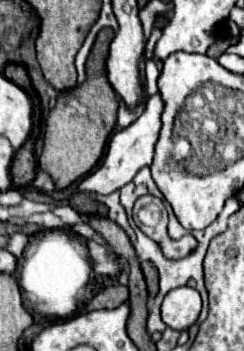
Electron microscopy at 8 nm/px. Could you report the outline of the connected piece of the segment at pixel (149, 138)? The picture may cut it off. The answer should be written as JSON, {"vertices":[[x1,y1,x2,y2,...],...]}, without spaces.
{"vertices":[[159,95,149,97,143,115,135,123,131,123,127,129,121,129,111,137,111,141,107,145,107,153,103,157,103,163,99,167,95,167,85,179,81,179,79,191,109,195,113,191,119,191,123,185,127,185,141,167,151,165,153,147,155,147,155,141,157,141,159,129,161,129,161,111,163,111,161,97]]}

